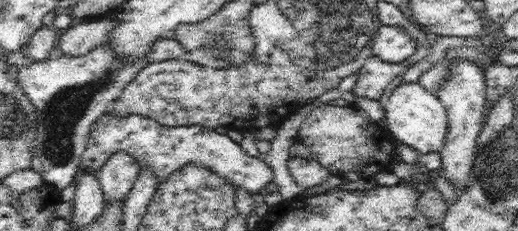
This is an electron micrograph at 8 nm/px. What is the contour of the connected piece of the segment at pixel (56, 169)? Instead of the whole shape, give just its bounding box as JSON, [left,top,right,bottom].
[16,37,185,190]

